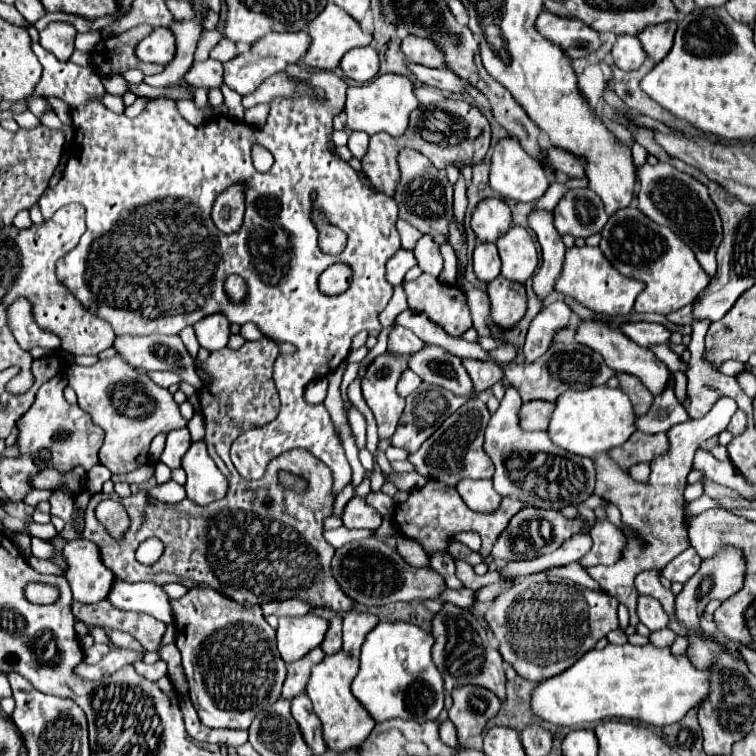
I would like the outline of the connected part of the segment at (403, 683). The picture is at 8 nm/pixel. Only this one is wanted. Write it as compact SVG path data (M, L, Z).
M379 622L365 638L359 672L351 684L353 696L375 722L405 718L415 722L437 720L443 710L443 678L431 660L433 638L409 622Z

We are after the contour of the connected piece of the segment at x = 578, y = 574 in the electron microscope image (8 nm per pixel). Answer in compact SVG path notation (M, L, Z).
M569 564L569 566L561 566L561 568L549 568L545 570L545 574L549 576L559 576L559 578L569 578L577 584L583 584L583 586L589 586L589 588L599 588L599 584L579 566L579 564Z

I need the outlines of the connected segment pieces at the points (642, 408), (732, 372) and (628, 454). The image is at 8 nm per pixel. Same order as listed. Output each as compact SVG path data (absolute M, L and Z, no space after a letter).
M617 372L615 376L619 380L619 388L629 396L635 414L637 416L645 414L651 406L651 400L653 400L653 394L649 394L647 386L637 376L631 376L631 374L625 374L625 372Z
M727 360L727 362L723 362L721 364L721 368L719 368L723 374L729 374L729 376L737 376L737 374L741 374L741 372L745 372L745 364L741 364L741 362L737 362L737 360Z
M635 430L633 438L629 438L629 442L625 442L625 446L619 446L617 450L609 450L609 456L625 470L629 472L629 468L637 462L651 462L653 458L665 454L665 450L669 448L667 442L667 434L659 432L659 434L645 434Z

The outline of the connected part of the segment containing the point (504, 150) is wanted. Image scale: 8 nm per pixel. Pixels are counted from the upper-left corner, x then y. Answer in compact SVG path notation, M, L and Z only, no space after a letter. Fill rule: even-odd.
M505 138L495 146L493 152L493 162L491 162L491 172L489 172L489 186L501 196L501 198L511 198L515 202L535 202L539 200L545 190L549 188L551 178L545 172L545 168L531 158L517 140Z

